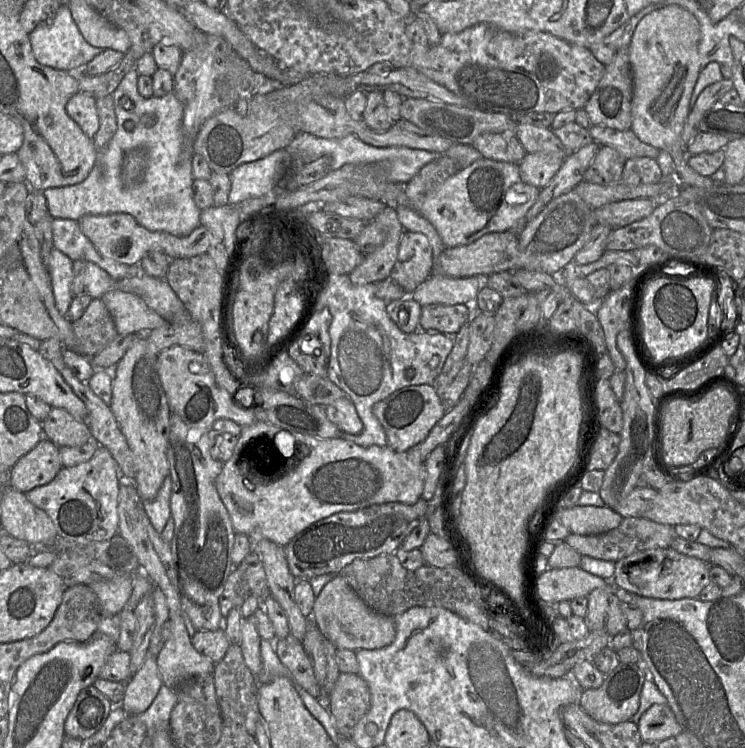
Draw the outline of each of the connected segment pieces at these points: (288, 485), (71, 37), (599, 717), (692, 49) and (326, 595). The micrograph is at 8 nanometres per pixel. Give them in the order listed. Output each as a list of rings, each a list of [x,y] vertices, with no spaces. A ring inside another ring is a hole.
[[[298,432],[293,433],[293,436],[296,440],[296,453],[291,458],[283,458],[279,463],[289,460],[289,464],[279,470],[271,470],[268,479],[247,477],[242,472],[243,464],[238,464],[235,471],[235,463],[231,459],[223,463],[215,485],[236,533],[263,537],[284,548],[299,533],[335,513],[356,511],[388,502],[412,505],[422,497],[426,478],[425,465],[423,462],[413,461],[407,452],[396,452],[389,446],[362,447],[341,438],[321,439]],[[298,444],[309,448],[306,457],[299,457],[303,450],[298,451]]]
[[[61,5],[48,21],[40,23],[29,35],[35,59],[42,65],[67,72],[77,72],[104,49],[91,46],[80,33],[67,5]]]
[[[637,663],[619,665],[606,674],[602,685],[596,689],[583,690],[580,695],[580,707],[594,720],[605,724],[618,724],[628,721],[637,712],[640,693],[646,680],[646,673]]]
[[[668,5],[645,15],[635,28],[629,45],[629,60],[633,78],[631,101],[631,130],[643,142],[659,151],[670,154],[674,175],[681,184],[696,187],[709,187],[723,184],[692,170],[687,164],[687,147],[682,141],[682,132],[690,113],[689,102],[701,71],[698,45],[701,38],[698,20],[688,10],[678,5]]]
[[[339,575],[334,576],[316,597],[312,610],[312,621],[323,637],[337,649],[352,651],[381,649],[390,645],[396,636],[394,618],[378,614],[370,609],[347,581]]]

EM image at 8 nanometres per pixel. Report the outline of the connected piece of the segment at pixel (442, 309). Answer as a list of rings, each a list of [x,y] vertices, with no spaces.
[[[430,304],[422,306],[419,329],[456,334],[464,323],[472,322],[474,311],[474,309],[471,311],[470,307],[465,304]]]

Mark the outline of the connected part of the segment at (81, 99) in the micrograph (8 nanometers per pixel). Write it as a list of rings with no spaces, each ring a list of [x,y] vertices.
[[[78,92],[68,100],[66,112],[88,137],[93,138],[99,129],[96,97]]]

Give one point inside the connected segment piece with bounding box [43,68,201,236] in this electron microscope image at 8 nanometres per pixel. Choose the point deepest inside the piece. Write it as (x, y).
(163, 200)

